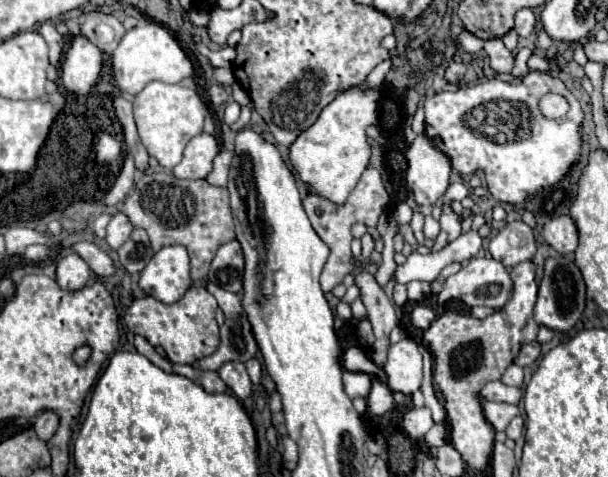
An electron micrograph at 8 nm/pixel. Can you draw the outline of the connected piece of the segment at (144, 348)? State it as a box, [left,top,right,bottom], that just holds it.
[135,336,173,374]

